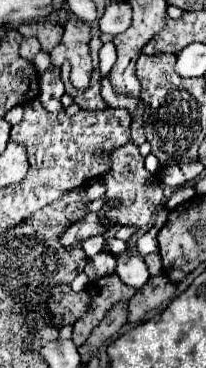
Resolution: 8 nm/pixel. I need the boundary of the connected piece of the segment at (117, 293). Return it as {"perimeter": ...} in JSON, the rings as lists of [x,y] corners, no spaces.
{"perimeter":[[[116,273],[94,281],[92,287],[90,287],[88,313],[74,323],[72,341],[74,341],[78,347],[84,345],[84,341],[90,337],[92,329],[104,319],[106,311],[110,311],[110,307],[112,307],[114,303],[124,301],[124,299],[130,299],[134,293],[136,293],[136,291],[130,289],[128,285],[124,285],[122,279],[120,279]]]}

